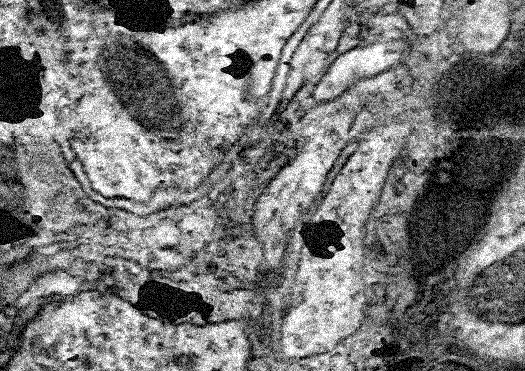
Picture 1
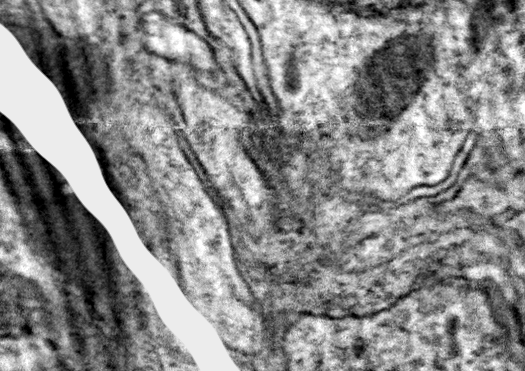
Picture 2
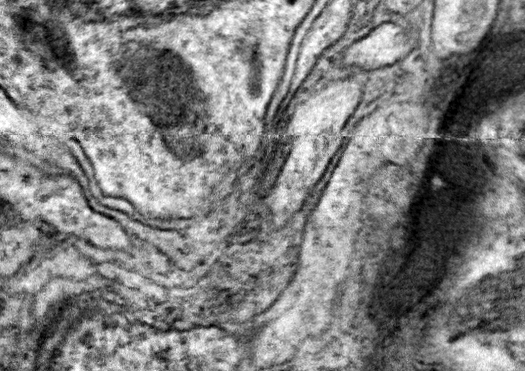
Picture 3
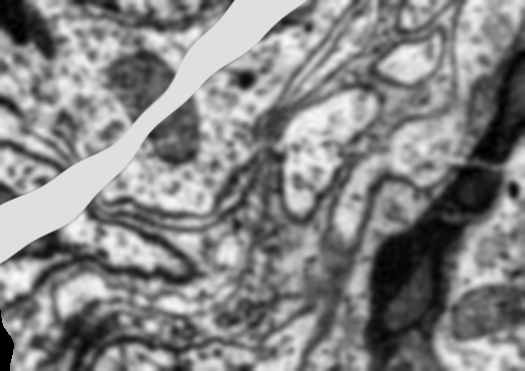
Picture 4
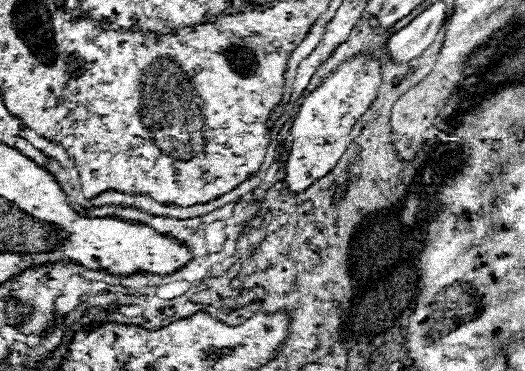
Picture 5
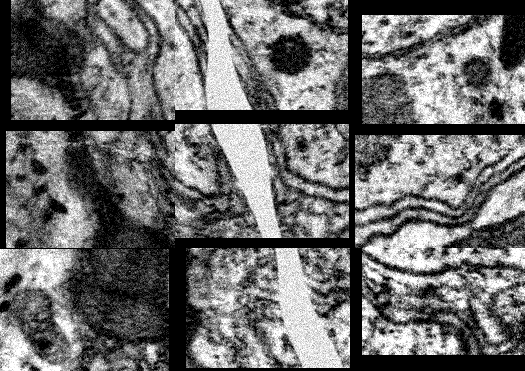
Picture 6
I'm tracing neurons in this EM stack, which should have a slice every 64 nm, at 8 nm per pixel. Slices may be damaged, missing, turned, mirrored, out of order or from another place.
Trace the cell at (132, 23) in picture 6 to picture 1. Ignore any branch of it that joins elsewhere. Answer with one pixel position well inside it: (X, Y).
(363, 63)

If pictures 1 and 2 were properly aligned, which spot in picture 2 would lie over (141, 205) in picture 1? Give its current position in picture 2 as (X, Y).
(399, 193)

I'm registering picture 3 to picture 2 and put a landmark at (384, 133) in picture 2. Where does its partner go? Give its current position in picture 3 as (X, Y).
(167, 144)

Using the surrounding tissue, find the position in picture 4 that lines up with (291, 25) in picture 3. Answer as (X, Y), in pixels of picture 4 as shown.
(305, 52)

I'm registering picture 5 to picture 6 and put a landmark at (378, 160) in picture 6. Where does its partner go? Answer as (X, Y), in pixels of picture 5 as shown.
(172, 153)

